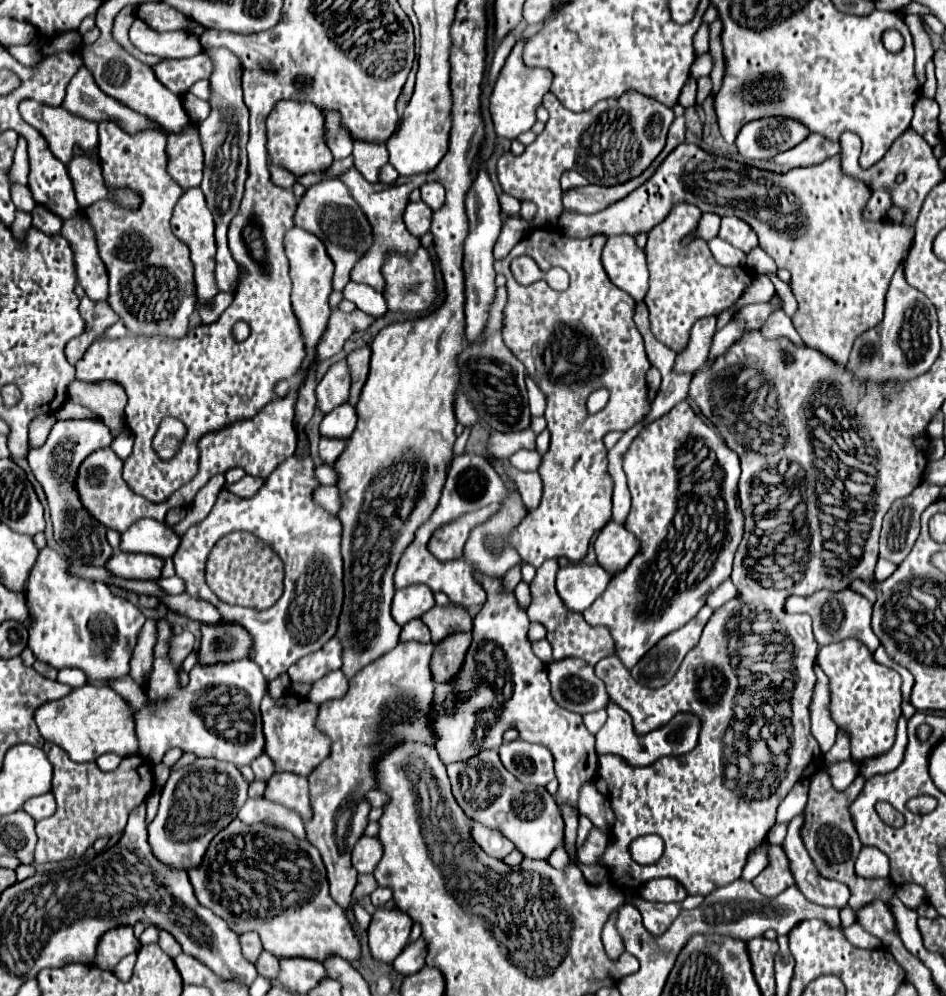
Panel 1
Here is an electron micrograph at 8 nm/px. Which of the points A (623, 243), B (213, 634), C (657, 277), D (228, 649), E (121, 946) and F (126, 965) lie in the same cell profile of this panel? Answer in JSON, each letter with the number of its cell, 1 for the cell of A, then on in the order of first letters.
{"A":1,"B":2,"C":3,"D":2,"E":4,"F":5}

